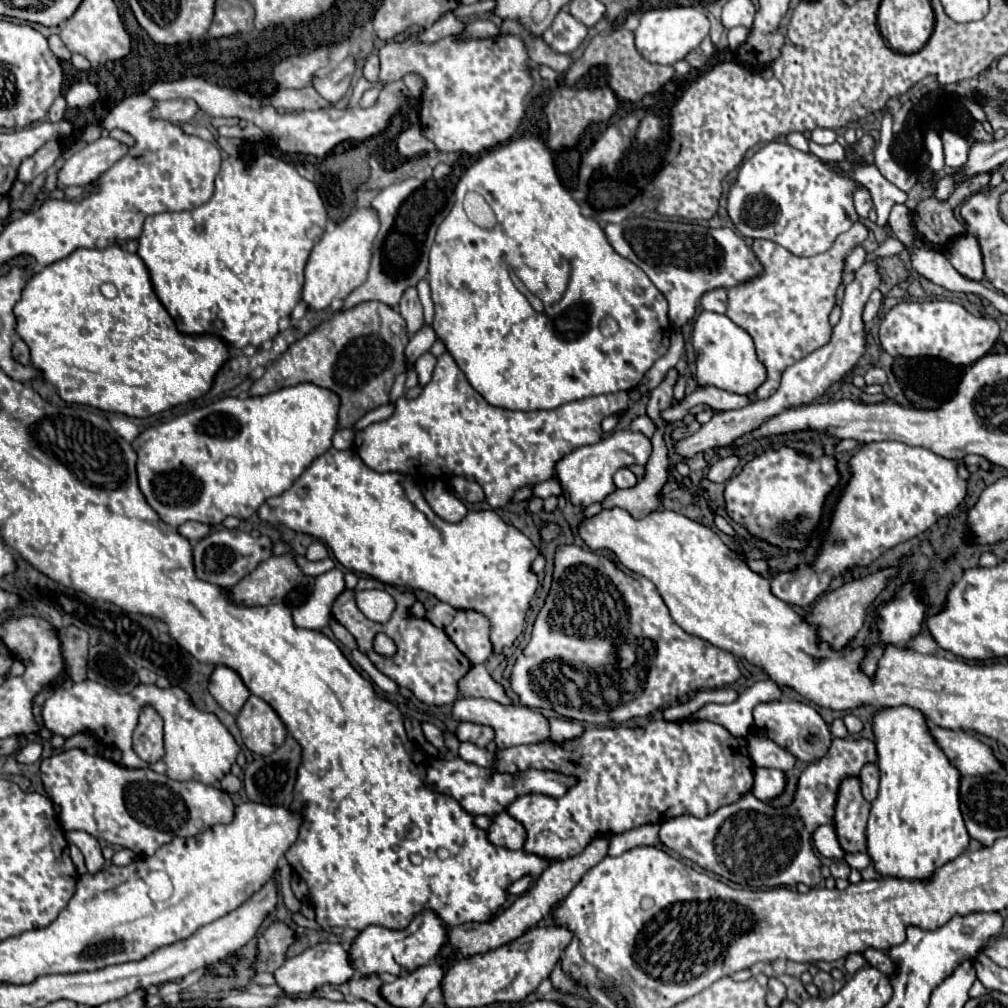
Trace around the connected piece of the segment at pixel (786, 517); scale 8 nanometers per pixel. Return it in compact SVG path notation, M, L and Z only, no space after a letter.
M788 447L766 451L746 463L744 469L726 483L726 511L730 519L746 525L752 535L776 547L800 551L820 519L826 495L836 483L838 473L834 457L808 459Z

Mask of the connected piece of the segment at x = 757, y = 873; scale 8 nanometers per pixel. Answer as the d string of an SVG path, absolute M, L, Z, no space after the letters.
M832 739L832 747L830 747L830 755L814 761L808 765L808 769L802 773L800 781L798 781L798 793L792 805L782 807L782 809L774 809L770 805L764 805L762 801L758 801L752 793L744 795L738 803L734 805L726 805L720 807L714 815L708 815L704 819L698 817L690 817L690 815L682 815L682 817L674 817L666 823L662 823L660 827L660 841L668 847L674 849L678 855L698 863L702 869L712 871L724 879L730 879L738 885L750 885L750 887L794 887L796 883L804 883L808 887L816 887L820 883L820 859L814 855L812 847L810 847L810 839L812 833L818 825L824 823L832 823L834 817L834 803L836 803L836 791L838 785L844 777L852 777L858 775L860 769L866 763L876 761L876 747L872 741L866 739Z

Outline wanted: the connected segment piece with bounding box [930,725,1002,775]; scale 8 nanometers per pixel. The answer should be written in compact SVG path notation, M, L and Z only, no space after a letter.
M932 725L930 729L936 737L936 743L944 749L952 765L956 765L962 775L988 775L1002 769L1002 763L996 759L994 751L974 735L938 725Z

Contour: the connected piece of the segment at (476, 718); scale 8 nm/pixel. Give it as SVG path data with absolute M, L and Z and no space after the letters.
M464 697L458 699L452 707L452 719L458 723L478 723L478 725L488 725L494 729L496 735L496 745L498 747L514 747L514 745L528 745L528 743L540 743L550 739L550 727L546 717L540 711L534 711L530 707L524 707L520 703L514 705L500 705L496 701L488 699L474 699L474 697Z

